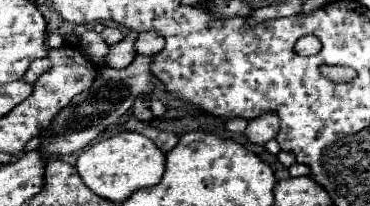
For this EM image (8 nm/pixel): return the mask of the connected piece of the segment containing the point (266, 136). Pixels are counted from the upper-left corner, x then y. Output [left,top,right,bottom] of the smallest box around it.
[245,113,279,145]

